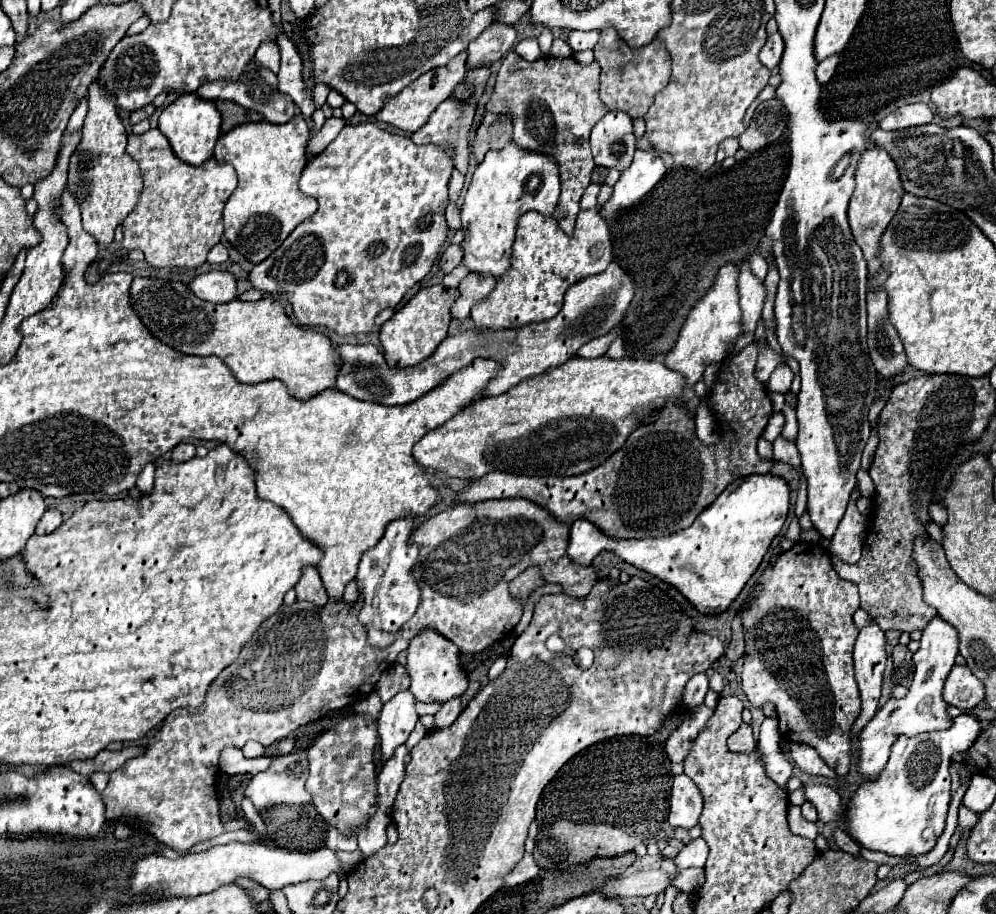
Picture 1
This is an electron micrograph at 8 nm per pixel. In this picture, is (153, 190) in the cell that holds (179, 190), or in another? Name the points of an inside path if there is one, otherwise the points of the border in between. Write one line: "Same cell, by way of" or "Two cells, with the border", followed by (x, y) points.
Same cell, by way of (179, 185)

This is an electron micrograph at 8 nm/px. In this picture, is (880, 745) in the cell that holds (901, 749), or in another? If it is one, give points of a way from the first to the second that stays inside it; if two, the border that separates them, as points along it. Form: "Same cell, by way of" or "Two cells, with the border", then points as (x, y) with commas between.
Two cells, with the border (863, 783), (873, 783), (873, 781), (878, 779), (880, 772), (888, 763), (892, 744), (899, 735), (912, 737), (934, 731)

